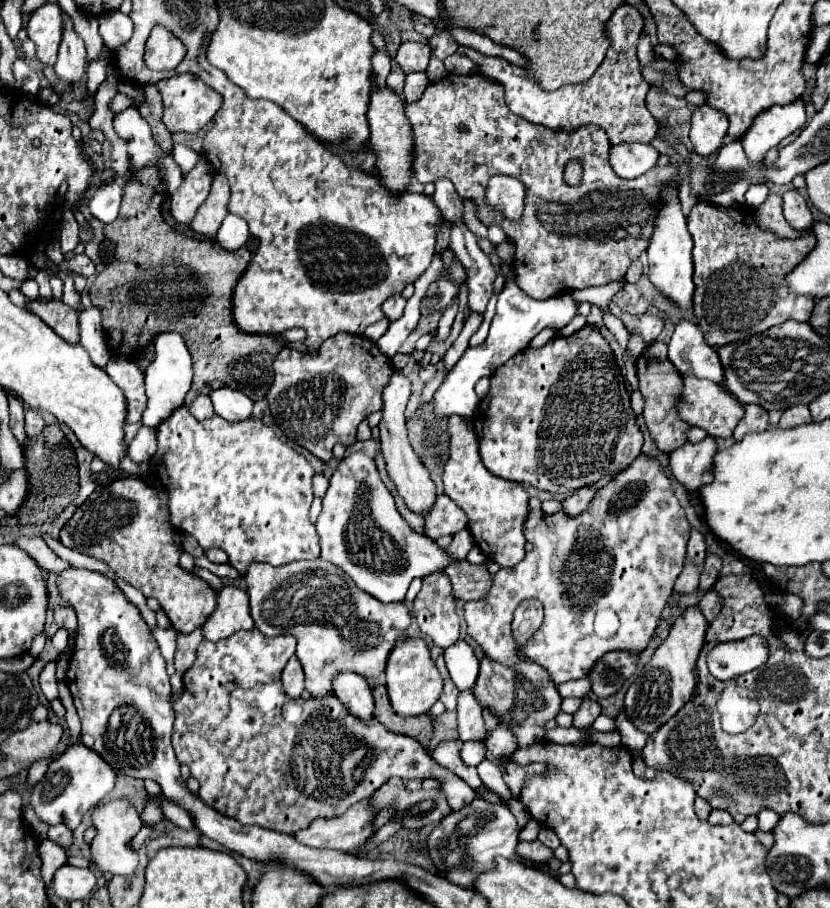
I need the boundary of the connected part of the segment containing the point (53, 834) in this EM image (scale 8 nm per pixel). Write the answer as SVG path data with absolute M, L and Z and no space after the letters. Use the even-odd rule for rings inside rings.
M64 823L50 827L48 833L46 833L46 837L48 837L50 841L58 843L62 849L72 847L72 843L74 843L74 833L72 833L72 829L70 829L68 825L64 825Z

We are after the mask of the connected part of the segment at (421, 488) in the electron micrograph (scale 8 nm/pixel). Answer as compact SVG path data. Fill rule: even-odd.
M394 371L388 387L384 389L384 407L382 407L382 421L378 423L380 427L380 445L382 445L382 453L386 459L386 469L390 479L394 481L400 497L404 499L404 503L408 505L410 511L426 517L430 513L430 509L434 507L434 501L438 497L436 493L436 485L430 479L430 473L424 469L424 465L420 463L420 457L414 453L414 449L408 443L406 437L406 417L404 417L404 409L410 397L410 381L406 377L402 377L398 371Z

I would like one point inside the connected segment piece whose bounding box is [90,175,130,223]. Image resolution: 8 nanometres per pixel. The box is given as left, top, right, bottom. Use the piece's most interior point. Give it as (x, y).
(104, 205)

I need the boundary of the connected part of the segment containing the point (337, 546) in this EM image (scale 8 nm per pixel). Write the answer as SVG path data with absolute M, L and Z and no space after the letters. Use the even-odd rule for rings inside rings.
M352 453L346 459L340 461L340 465L334 469L334 475L330 477L330 487L322 499L322 513L316 521L316 531L320 537L320 549L322 559L334 563L340 567L346 575L352 577L352 581L364 589L366 593L374 595L380 601L404 601L408 585L414 577L424 577L428 573L434 573L438 569L446 569L448 565L456 563L456 559L448 553L448 549L440 547L434 539L418 535L410 529L410 525L404 521L404 517L396 511L394 497L382 483L378 469L370 457L364 453Z

